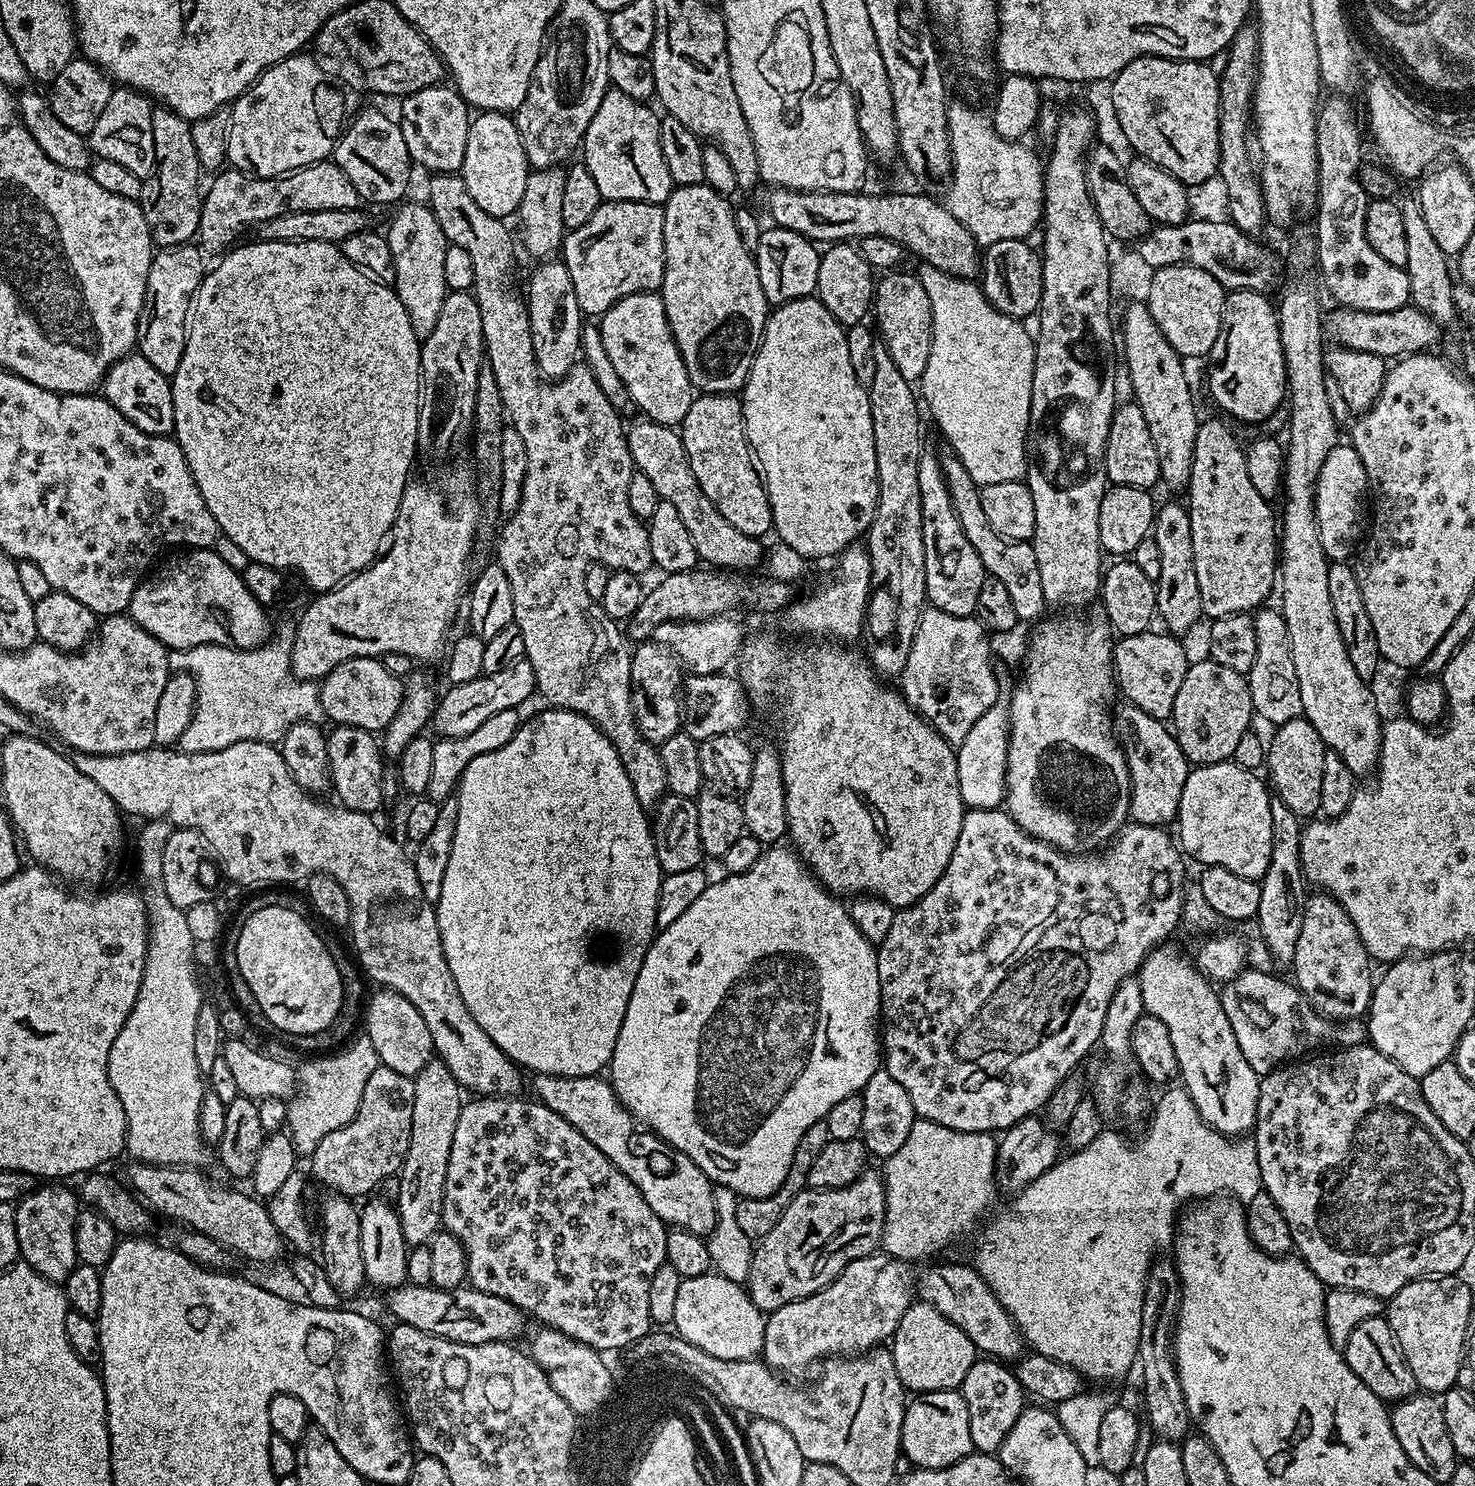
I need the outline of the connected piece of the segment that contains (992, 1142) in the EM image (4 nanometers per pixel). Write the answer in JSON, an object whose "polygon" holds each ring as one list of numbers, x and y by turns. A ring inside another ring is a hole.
{"polygon":[[917,1119,902,1150,883,1161,886,1190,886,1218,882,1248,894,1259,915,1262,940,1252,955,1236,968,1232,976,1224,976,1172,991,1173,996,1167,997,1137,991,1132,963,1132,938,1126,938,1122]]}

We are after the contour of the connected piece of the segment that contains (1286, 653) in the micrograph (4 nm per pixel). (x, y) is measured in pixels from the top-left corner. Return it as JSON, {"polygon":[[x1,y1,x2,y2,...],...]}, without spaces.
{"polygon":[[1264,606,1252,616,1254,634,1258,638,1258,654,1254,666,1246,673,1252,699,1252,710,1271,726,1279,726,1303,717,1302,690,1298,690,1298,673,1294,671,1294,654,1290,650,1290,634,1286,618,1279,607]]}

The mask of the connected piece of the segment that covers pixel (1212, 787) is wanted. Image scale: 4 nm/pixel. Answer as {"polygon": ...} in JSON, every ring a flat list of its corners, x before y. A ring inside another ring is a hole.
{"polygon":[[1232,760,1193,767,1186,778,1186,786,1182,786,1182,802,1178,806,1175,823,1180,824,1178,843,1181,849,1191,859,1193,856,1200,866,1222,866,1233,874,1242,874,1242,878,1258,882,1266,874,1266,866,1270,866,1272,800,1265,781,1261,777,1260,781,1256,776,1259,775,1253,769,1238,766]]}

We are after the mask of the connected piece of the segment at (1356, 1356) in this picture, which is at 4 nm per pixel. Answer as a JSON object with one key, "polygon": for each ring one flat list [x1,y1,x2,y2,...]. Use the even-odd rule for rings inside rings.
{"polygon":[[1383,1315,1366,1318,1366,1322,1358,1322,1358,1326,1350,1330,1350,1338,1342,1351,1350,1370,1354,1370,1354,1374,1358,1374,1358,1378,1362,1378,1362,1382,1366,1382,1370,1390,1374,1390,1378,1399,1399,1402,1417,1395,1414,1374,1410,1374,1410,1366,1406,1366,1402,1350,1394,1338,1394,1330]]}

